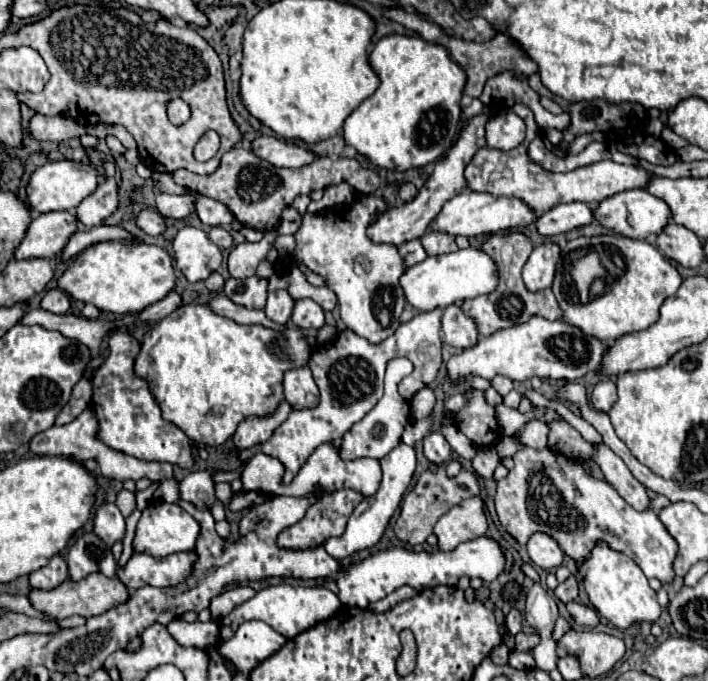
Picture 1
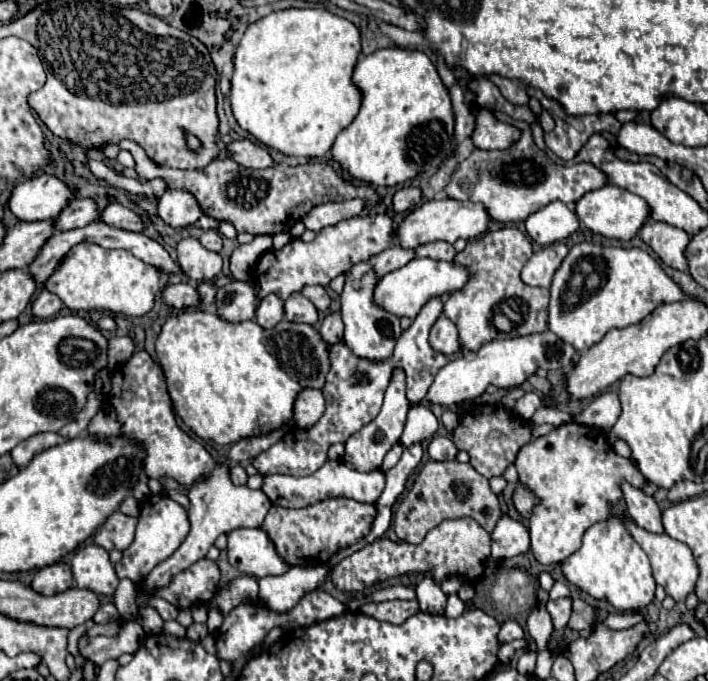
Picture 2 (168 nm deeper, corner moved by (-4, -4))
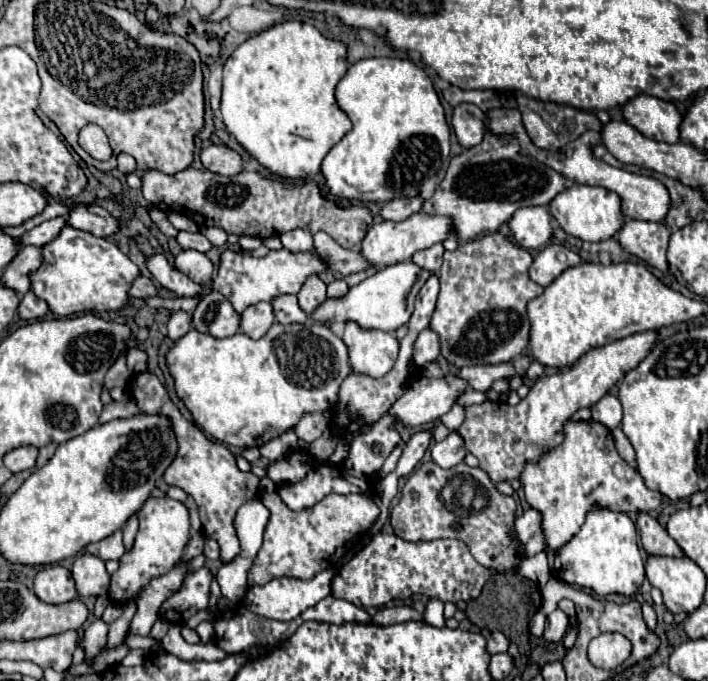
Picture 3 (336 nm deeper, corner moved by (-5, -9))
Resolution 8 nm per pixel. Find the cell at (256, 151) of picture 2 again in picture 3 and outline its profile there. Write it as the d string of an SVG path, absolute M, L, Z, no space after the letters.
M211 145L207 149L203 149L201 153L201 163L205 165L205 169L217 173L217 175L237 175L243 171L243 157L229 149L227 145Z

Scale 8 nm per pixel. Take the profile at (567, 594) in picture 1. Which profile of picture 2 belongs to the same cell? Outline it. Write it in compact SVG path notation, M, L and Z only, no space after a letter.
M560 598L560 600L550 600L546 604L546 610L550 612L552 624L556 630L562 630L568 624L570 612L572 612L572 600L570 598Z

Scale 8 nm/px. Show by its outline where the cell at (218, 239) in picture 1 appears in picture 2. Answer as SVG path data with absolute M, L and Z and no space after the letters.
M206 230L198 240L200 240L200 244L202 244L204 248L208 248L208 250L220 252L220 248L222 248L222 238L220 238L220 234L218 234L216 230Z

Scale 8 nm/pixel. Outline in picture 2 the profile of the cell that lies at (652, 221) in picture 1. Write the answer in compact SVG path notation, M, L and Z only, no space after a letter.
M604 184L598 190L586 192L576 204L574 204L574 212L580 220L580 224L584 224L586 228L590 228L594 234L602 234L606 238L616 238L616 240L630 240L638 234L638 230L642 228L644 222L650 220L650 208L646 204L646 200L642 200L640 196L622 190L614 184Z

